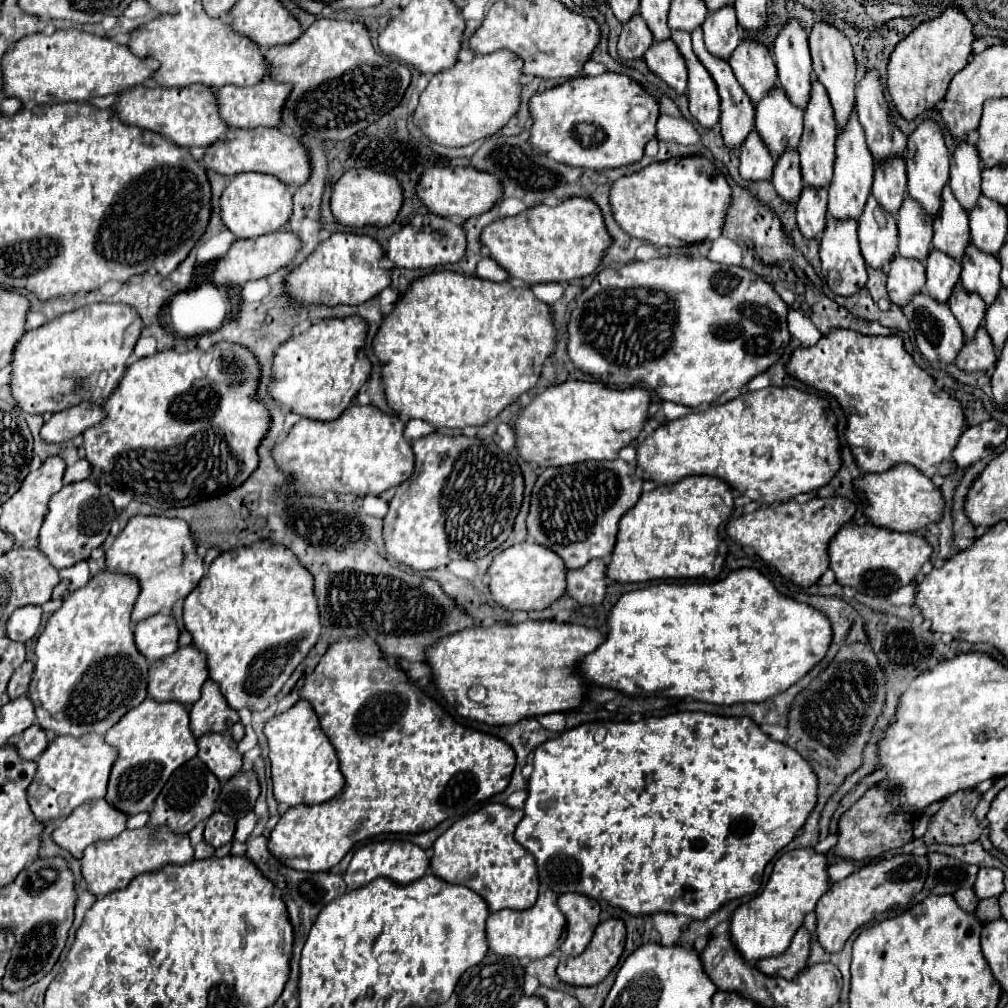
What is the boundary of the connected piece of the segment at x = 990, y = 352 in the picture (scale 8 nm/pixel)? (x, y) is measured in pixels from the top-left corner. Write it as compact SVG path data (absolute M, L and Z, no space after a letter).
M979 327L975 339L967 341L965 347L961 349L955 365L965 371L965 373L973 373L973 371L991 371L995 367L995 347L989 339L989 333Z

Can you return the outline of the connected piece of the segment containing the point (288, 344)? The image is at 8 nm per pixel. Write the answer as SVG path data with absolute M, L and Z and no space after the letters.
M361 317L327 319L313 323L299 337L291 337L279 345L273 355L273 379L267 387L273 401L307 419L337 419L353 401L355 393L365 385L371 371L367 359L357 359L365 333L367 323Z

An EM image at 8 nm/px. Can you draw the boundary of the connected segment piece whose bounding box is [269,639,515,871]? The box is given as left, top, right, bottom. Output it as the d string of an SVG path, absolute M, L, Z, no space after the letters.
M341 639L321 657L315 671L305 679L299 697L309 701L319 715L323 733L333 743L345 787L333 801L289 809L269 837L269 851L281 863L297 871L329 871L355 843L391 833L425 833L445 819L463 817L473 807L501 793L515 767L515 751L499 737L457 723L443 707L427 697L409 677L383 661L373 643Z

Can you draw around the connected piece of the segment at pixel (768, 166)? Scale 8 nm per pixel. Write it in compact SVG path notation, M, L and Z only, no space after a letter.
M753 131L745 143L741 145L741 179L745 181L771 181L775 159L765 151L765 145L761 139L757 139L757 133Z

